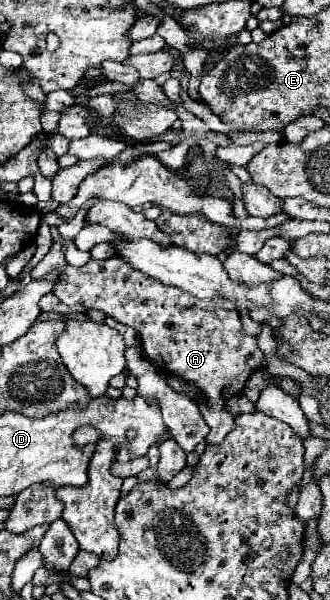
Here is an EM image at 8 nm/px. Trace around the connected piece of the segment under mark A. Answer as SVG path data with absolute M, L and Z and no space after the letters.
M111 257L111 259L105 259L105 261L89 261L81 269L75 269L75 267L69 265L65 275L63 275L63 281L53 287L53 293L65 305L85 305L87 309L99 309L105 315L137 329L145 355L163 373L171 373L171 375L179 377L181 381L191 383L199 391L197 405L199 405L205 423L211 429L207 439L205 439L207 445L221 445L221 441L227 437L227 433L233 431L235 415L227 409L227 401L233 395L243 391L245 381L249 379L249 375L253 371L257 371L259 367L267 367L265 353L257 347L259 337L257 335L247 335L243 331L241 315L233 307L233 303L229 303L227 299L221 299L221 297L213 297L213 299L207 299L207 301L195 299L195 297L191 297L189 293L185 293L177 287L163 285L157 279L149 279L147 275L137 273L121 257Z

